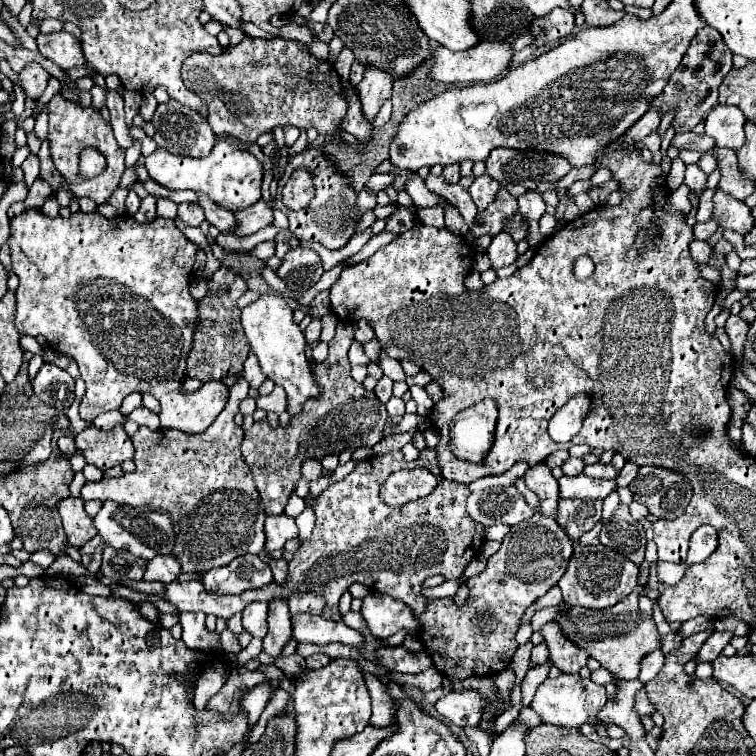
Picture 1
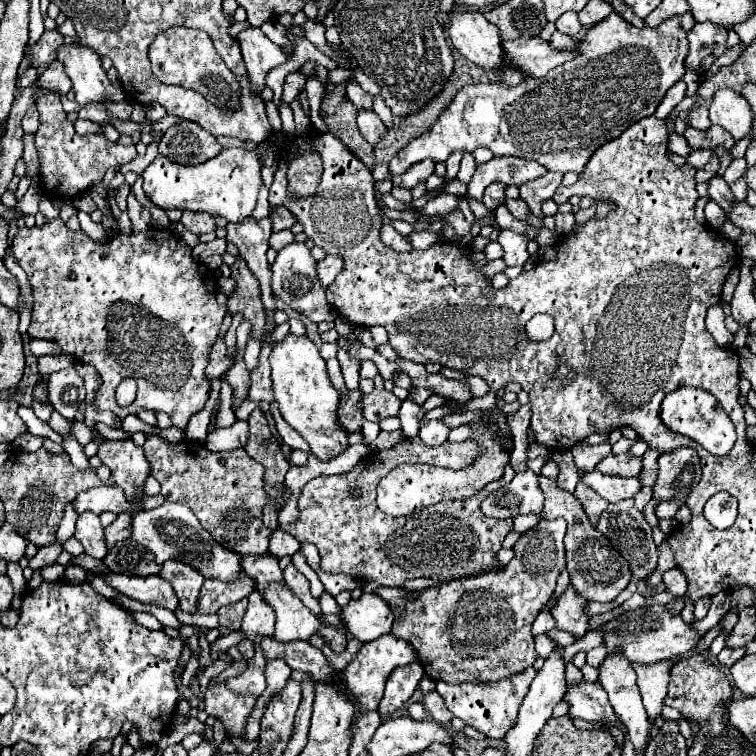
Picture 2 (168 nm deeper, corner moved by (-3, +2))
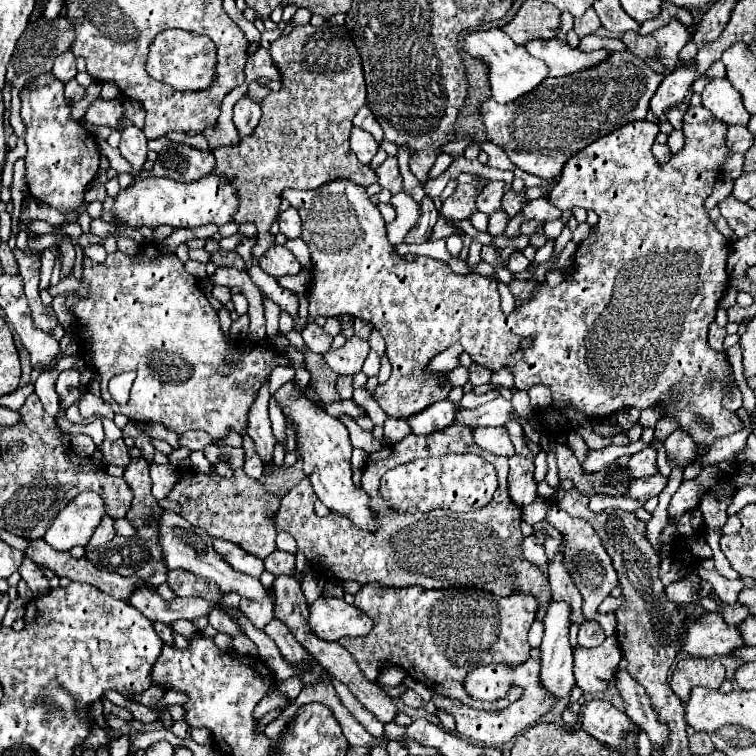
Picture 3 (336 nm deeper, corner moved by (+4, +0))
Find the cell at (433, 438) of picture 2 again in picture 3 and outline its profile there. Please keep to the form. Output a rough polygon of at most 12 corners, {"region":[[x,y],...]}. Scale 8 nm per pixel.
{"region":[[497,397],[477,409],[459,409],[455,423],[499,427],[513,413],[511,401]]}

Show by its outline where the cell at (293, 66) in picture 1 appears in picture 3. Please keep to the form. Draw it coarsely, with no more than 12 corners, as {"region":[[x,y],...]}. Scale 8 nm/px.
{"region":[[165,29],[149,47],[147,73],[179,91],[215,81],[215,43]]}

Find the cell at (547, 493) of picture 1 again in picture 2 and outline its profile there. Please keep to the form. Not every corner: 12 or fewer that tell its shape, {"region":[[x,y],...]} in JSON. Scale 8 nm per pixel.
{"region":[[540,477],[542,515],[566,519],[578,595],[610,603],[632,573],[580,501]]}

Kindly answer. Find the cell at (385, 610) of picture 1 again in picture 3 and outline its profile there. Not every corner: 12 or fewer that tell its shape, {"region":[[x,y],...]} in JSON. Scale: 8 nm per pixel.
{"region":[[337,597],[309,605],[309,623],[321,639],[363,637],[373,621]]}

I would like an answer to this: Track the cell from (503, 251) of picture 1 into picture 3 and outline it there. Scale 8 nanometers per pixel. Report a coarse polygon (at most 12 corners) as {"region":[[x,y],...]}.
{"region":[[521,251],[511,253],[509,271],[525,271],[531,263]]}

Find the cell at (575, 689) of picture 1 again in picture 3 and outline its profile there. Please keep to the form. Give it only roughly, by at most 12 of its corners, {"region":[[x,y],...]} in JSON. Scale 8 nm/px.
{"region":[[609,701],[585,703],[589,735],[623,751],[635,743],[631,719]]}

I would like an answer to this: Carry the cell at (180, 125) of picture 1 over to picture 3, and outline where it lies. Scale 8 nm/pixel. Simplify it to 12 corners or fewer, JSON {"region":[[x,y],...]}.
{"region":[[177,143],[159,151],[151,175],[197,181],[213,169],[211,151]]}

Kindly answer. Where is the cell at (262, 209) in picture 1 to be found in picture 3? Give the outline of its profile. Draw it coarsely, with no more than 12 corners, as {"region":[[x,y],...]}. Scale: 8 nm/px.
{"region":[[297,209],[277,215],[279,231],[287,239],[301,235]]}

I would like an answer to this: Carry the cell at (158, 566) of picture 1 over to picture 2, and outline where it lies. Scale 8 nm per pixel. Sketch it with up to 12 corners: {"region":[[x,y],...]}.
{"region":[[164,563],[160,577],[180,607],[196,613],[204,577],[188,563]]}

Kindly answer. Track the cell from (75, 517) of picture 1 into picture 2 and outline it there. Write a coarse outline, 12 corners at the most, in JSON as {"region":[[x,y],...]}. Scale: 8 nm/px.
{"region":[[96,513],[78,517],[74,537],[84,553],[102,559],[108,551]]}

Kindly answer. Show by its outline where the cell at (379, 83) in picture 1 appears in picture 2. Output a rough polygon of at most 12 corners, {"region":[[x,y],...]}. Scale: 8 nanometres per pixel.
{"region":[[360,109],[358,129],[370,145],[380,143],[386,127],[374,111]]}

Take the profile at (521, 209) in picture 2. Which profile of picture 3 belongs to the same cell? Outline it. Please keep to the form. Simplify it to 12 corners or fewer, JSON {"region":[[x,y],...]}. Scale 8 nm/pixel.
{"region":[[503,209],[489,217],[489,233],[503,235],[509,215]]}

